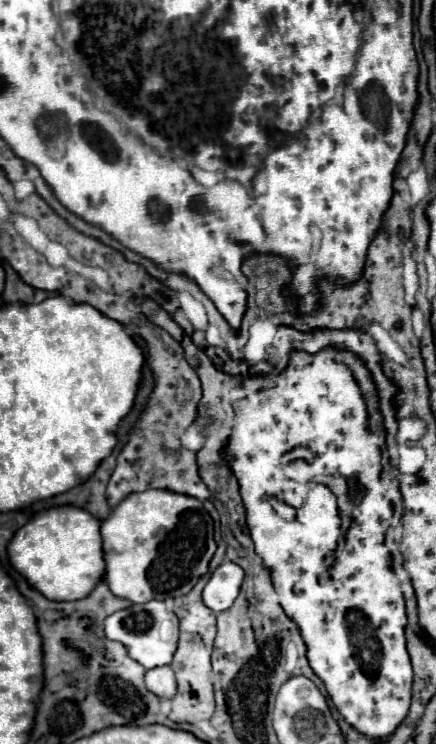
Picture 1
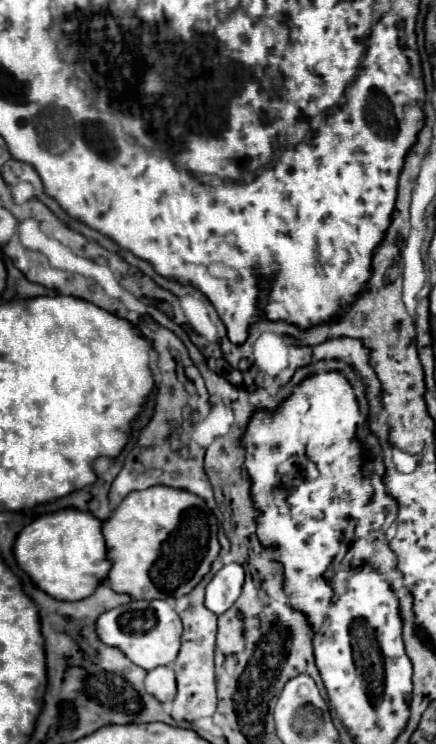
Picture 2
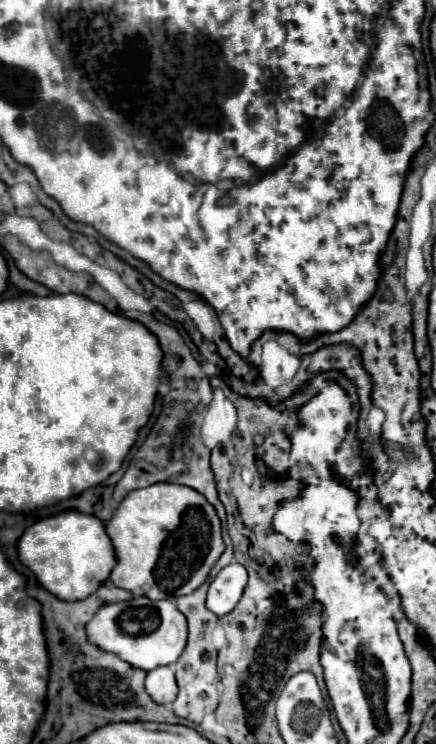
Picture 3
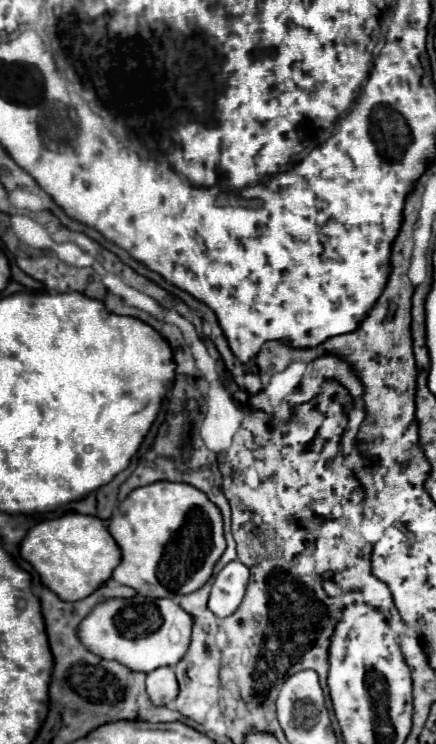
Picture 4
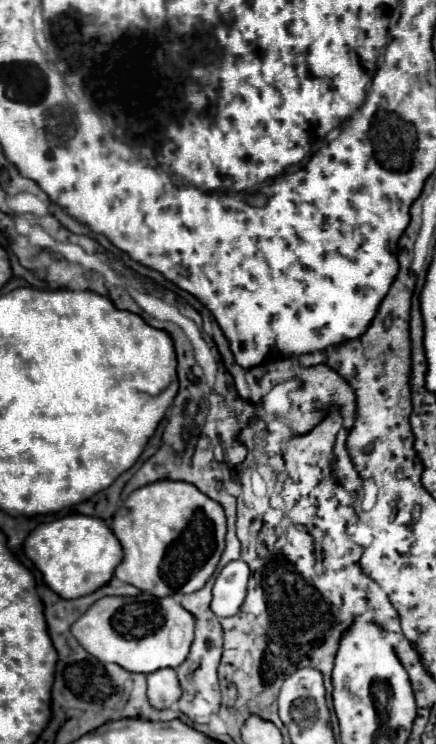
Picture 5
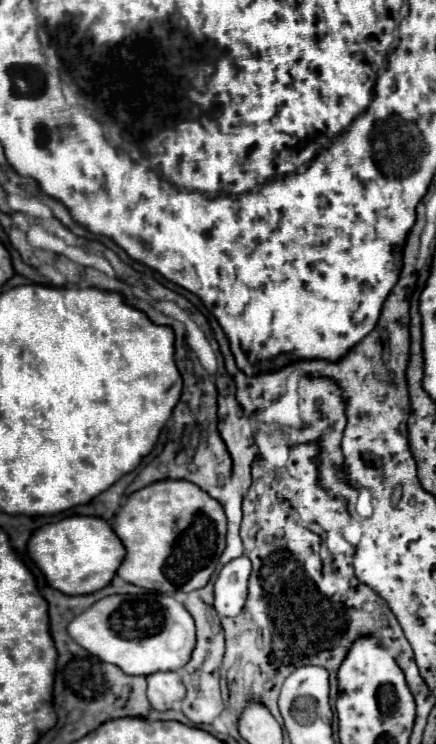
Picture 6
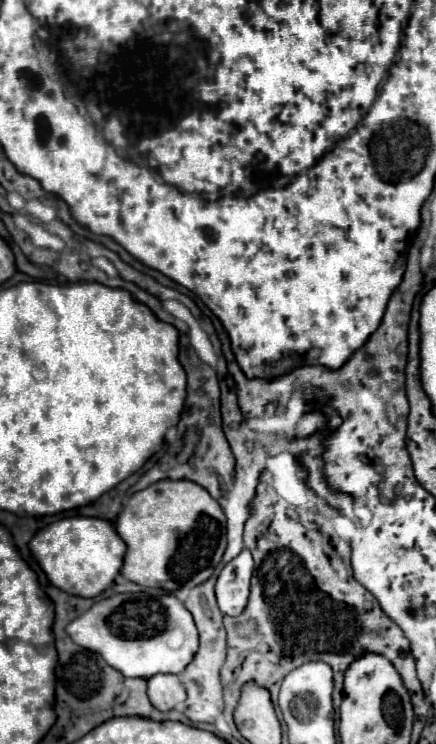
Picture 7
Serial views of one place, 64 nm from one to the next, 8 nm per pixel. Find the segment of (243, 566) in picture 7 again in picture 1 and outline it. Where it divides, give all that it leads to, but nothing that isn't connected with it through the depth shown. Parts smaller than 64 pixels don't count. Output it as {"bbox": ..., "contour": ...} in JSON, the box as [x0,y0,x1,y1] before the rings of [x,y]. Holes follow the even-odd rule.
{"bbox":[204,562,244,614],"contour":[[[224,562],[214,570],[208,584],[204,586],[204,604],[216,614],[228,610],[240,592],[242,580],[244,570],[234,562]]]}

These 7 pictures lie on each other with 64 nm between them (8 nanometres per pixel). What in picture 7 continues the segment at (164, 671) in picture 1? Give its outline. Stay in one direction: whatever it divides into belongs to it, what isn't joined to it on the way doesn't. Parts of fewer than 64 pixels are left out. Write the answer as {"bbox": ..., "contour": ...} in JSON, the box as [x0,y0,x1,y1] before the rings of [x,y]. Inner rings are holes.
{"bbox":[148,674,186,710],"contour":[[[156,674],[148,680],[148,698],[158,710],[172,710],[186,700],[186,690],[176,674]]]}

